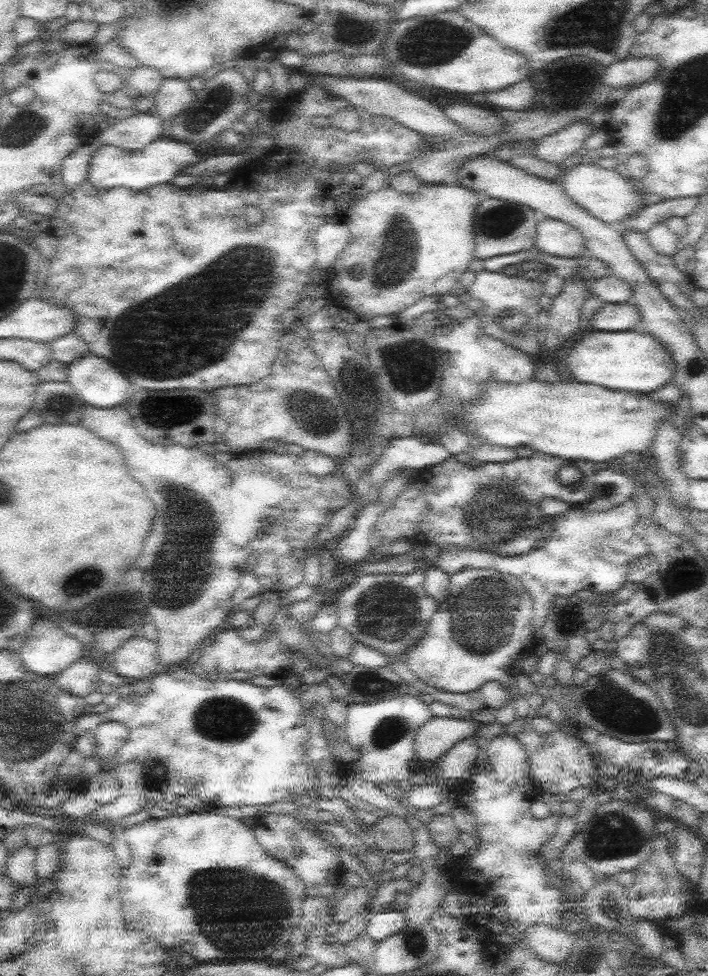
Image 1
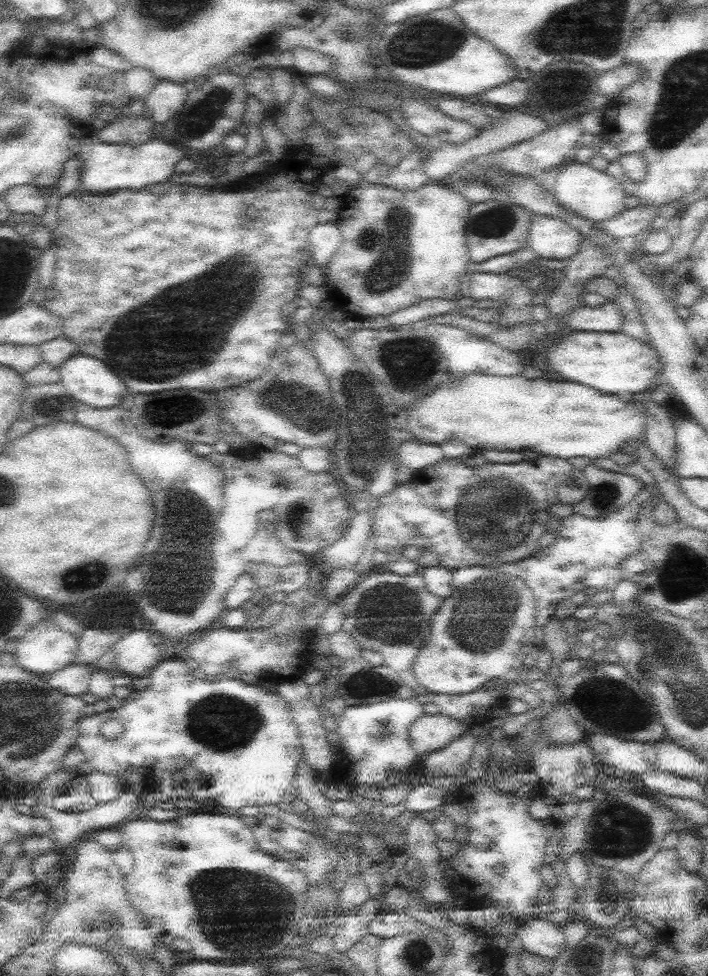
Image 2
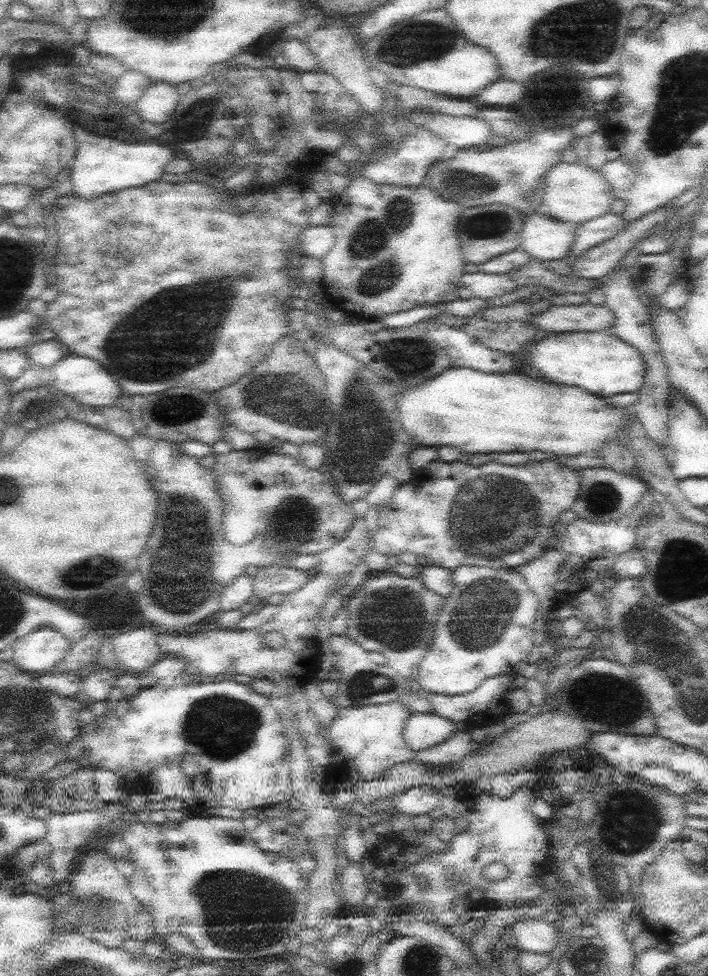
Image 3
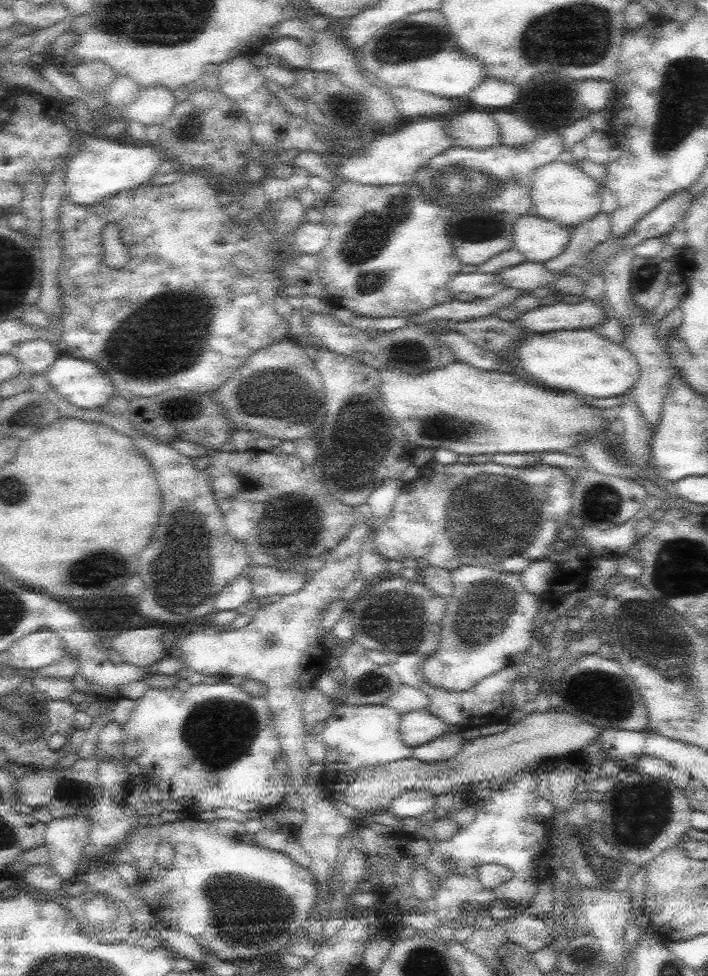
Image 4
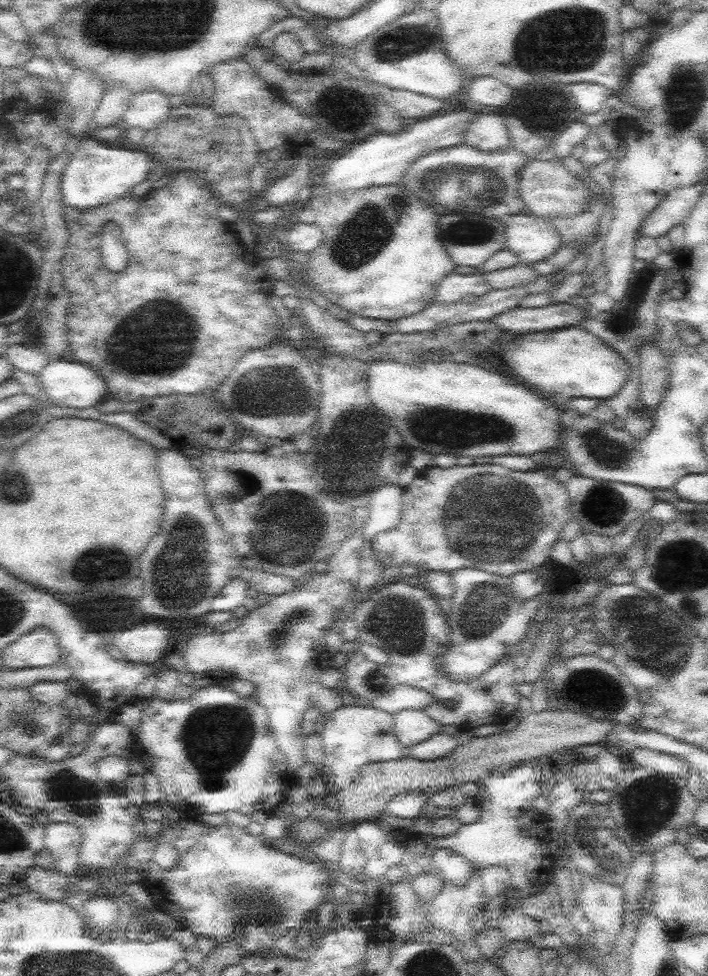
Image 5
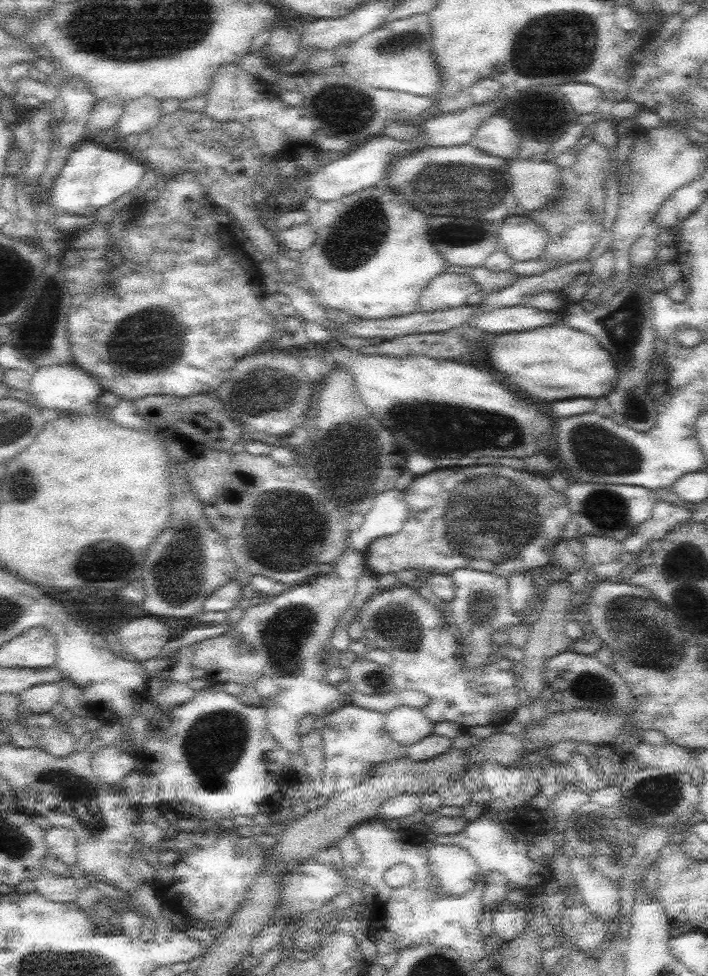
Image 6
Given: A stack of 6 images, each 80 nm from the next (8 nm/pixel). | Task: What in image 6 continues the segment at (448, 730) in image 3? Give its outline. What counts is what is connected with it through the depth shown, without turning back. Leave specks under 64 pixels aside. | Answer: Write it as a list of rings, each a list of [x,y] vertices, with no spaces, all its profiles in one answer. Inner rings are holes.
[[[400,706],[384,714],[387,731],[404,746],[412,746],[435,732],[436,724],[422,709]]]

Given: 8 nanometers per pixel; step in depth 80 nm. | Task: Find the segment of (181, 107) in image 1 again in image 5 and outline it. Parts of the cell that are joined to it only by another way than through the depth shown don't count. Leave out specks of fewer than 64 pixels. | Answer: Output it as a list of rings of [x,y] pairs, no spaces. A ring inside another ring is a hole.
[[[142,92],[130,103],[122,124],[126,129],[140,127],[146,131],[154,130],[171,113],[170,96],[162,92]]]

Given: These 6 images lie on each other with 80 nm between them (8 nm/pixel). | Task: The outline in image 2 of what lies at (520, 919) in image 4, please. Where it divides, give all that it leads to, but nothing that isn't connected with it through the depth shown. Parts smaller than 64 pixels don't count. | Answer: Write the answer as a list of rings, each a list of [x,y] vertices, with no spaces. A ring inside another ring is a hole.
[[[546,918],[530,919],[517,929],[524,949],[542,959],[555,960],[564,948],[564,928]]]

